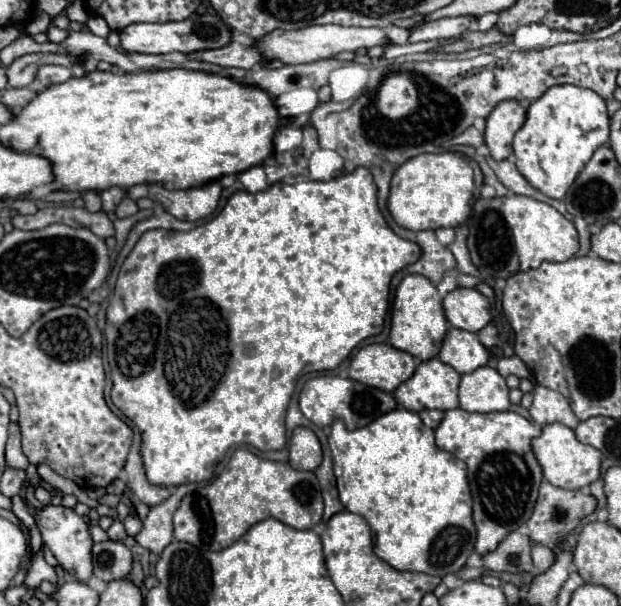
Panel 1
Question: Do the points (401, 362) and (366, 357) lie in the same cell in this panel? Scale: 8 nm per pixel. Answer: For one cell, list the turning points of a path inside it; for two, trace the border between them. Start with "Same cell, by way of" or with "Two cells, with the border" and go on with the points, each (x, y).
Same cell, by way of (392, 371), (368, 367)

